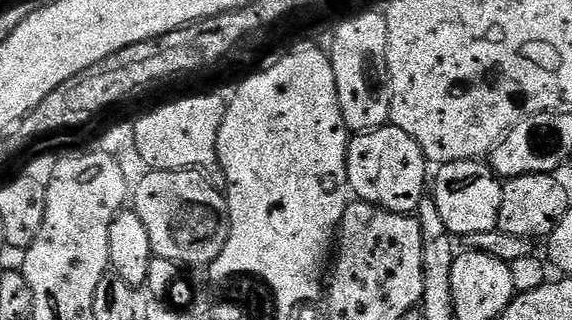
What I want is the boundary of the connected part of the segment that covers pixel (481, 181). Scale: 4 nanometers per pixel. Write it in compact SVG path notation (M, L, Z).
M484 160L456 161L440 166L431 181L431 195L447 231L454 238L464 239L497 228L499 207L503 203L502 178Z

